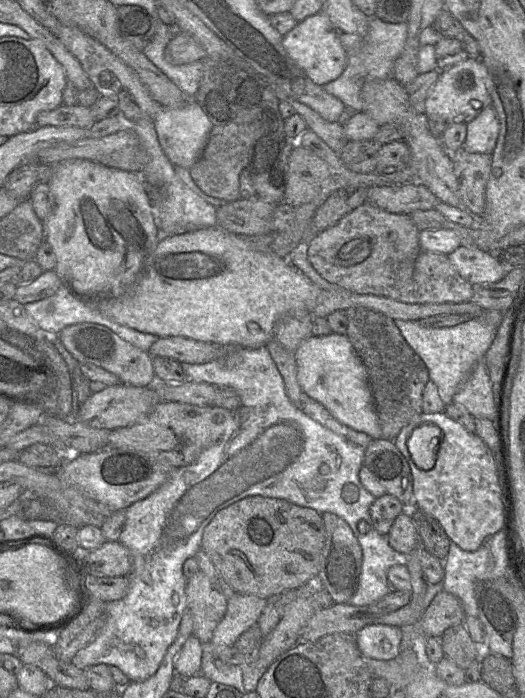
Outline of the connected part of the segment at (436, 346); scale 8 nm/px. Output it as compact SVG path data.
M486 310L478 318L445 328L427 328L419 321L395 320L395 323L405 341L425 362L430 381L437 386L441 400L448 406L453 403L453 396L460 384L483 360L501 326L504 314L501 311Z

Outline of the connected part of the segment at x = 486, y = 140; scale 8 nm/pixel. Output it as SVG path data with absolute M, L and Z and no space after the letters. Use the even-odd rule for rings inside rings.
M493 105L482 109L466 124L466 138L462 148L471 153L491 154L499 133L499 120Z

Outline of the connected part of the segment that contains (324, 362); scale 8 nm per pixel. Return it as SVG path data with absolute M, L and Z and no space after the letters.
M331 333L322 337L311 336L293 354L299 385L308 397L324 406L342 424L363 432L372 439L382 438L366 368L346 335Z

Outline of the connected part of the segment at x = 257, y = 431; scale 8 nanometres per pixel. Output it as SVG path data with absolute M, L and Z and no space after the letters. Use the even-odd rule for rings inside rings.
M266 347L235 348L221 361L180 365L187 381L211 384L218 389L233 389L241 403L235 411L237 429L228 438L204 449L192 464L172 468L159 488L125 509L125 525L118 541L129 550L132 558L132 569L126 576L128 592L122 599L106 603L102 628L87 646L75 654L71 663L79 669L97 664L113 665L133 682L145 680L157 671L177 636L182 615L187 609L187 579L183 574L183 563L201 550L203 531L213 517L237 501L250 496L276 498L320 514L332 513L342 518L350 526L363 554L359 586L348 603L352 606L369 606L388 595L392 591L387 579L388 571L405 558L391 548L387 536L379 534L373 527L370 506L376 498L359 480L365 449L322 426L289 399L283 377ZM349 485L354 485L358 493L358 500L354 503L346 503L342 499L342 491Z

